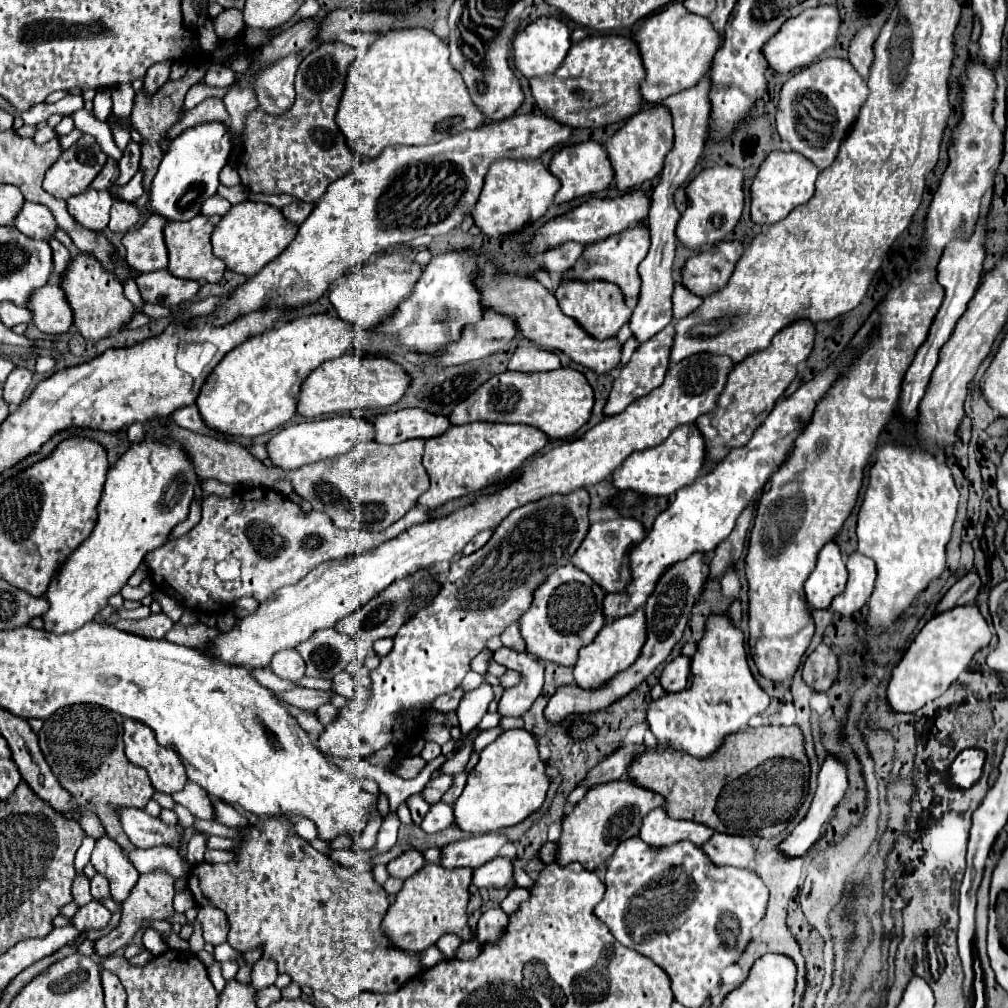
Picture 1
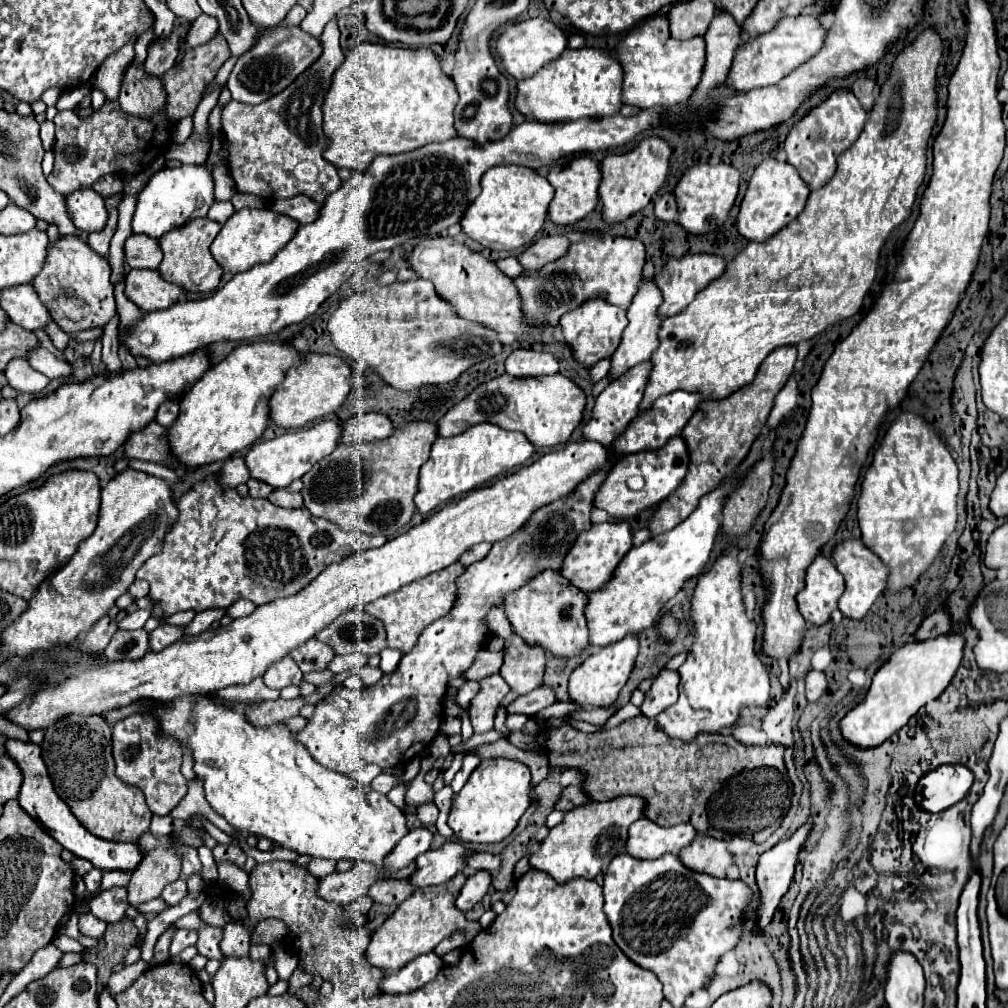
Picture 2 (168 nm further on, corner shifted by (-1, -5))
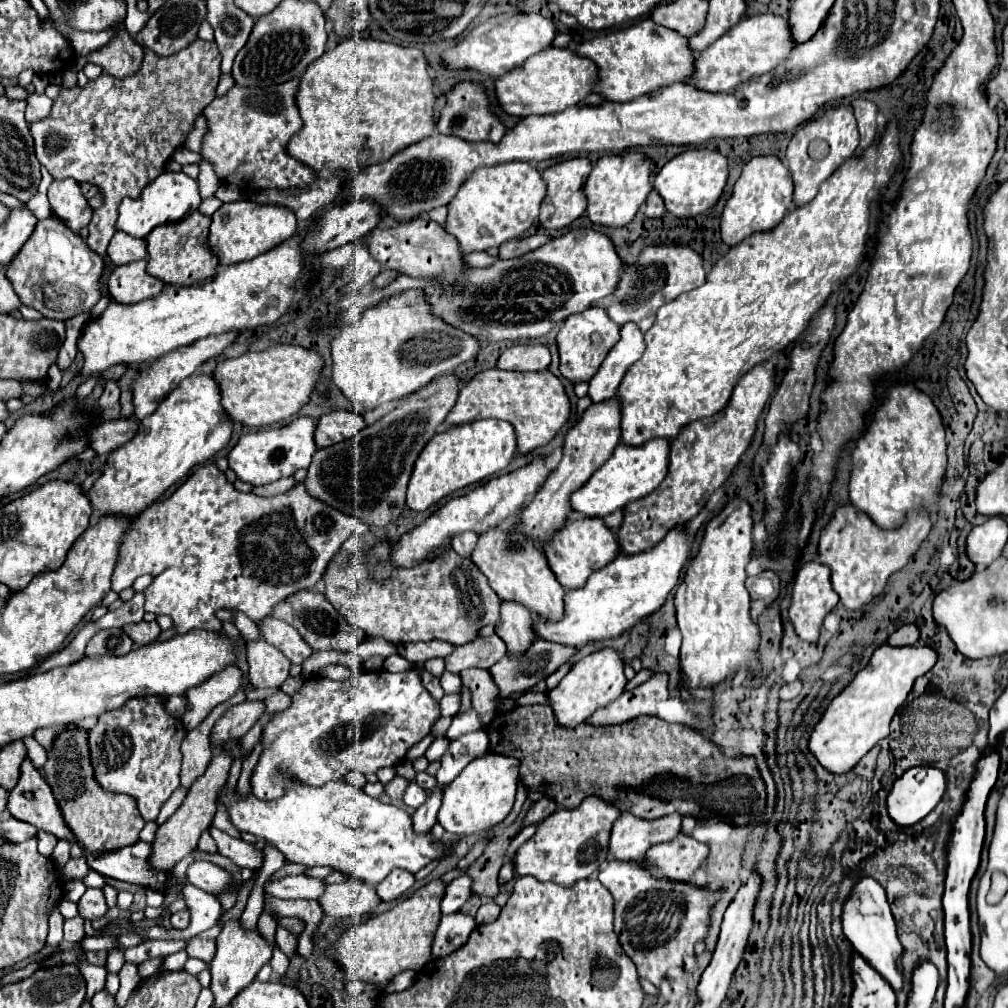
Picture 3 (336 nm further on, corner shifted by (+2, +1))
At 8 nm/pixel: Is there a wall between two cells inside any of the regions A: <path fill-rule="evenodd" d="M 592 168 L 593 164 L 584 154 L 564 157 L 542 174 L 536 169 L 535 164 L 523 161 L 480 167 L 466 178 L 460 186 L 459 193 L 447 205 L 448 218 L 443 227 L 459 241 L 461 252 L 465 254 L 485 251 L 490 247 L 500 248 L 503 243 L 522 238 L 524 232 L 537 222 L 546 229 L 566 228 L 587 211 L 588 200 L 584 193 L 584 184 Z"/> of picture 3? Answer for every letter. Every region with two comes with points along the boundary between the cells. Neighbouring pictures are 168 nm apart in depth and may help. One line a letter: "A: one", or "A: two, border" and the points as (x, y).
A: two, border (541, 174), (541, 179), (545, 185), (545, 194), (538, 210), (538, 221)

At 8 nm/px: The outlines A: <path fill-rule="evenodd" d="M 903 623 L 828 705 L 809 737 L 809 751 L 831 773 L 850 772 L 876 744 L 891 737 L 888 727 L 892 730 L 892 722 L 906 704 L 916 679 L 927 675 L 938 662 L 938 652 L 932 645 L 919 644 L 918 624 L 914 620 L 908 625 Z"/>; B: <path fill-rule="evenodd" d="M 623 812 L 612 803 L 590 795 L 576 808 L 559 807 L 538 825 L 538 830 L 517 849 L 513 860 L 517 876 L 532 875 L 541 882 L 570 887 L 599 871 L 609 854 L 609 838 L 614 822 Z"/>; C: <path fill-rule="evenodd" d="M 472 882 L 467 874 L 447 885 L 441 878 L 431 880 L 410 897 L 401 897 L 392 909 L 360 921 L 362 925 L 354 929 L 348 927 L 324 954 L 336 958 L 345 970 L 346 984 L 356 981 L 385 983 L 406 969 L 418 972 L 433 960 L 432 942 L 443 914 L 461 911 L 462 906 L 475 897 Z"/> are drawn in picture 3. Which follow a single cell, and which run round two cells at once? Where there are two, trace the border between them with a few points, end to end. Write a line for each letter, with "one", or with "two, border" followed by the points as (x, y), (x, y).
A: two, border (887, 641), (893, 645), (918, 644)
B: one
C: two, border (447, 885), (440, 902), (442, 914)

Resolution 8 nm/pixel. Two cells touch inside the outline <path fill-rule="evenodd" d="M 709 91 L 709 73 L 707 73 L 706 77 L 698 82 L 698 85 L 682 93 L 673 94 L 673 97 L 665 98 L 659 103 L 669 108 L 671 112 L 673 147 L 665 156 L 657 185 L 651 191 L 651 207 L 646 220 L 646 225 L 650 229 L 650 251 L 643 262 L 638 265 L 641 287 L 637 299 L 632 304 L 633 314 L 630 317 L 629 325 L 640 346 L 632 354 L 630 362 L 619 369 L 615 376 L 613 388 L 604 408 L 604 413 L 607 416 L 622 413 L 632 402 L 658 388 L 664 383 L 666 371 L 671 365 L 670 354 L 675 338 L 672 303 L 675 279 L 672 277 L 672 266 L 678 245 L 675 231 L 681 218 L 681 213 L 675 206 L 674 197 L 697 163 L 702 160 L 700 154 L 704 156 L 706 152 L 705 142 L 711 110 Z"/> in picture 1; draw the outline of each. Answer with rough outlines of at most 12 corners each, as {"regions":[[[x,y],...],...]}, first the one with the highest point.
{"regions":[[[709,73],[659,103],[673,147],[651,191],[650,251],[629,325],[646,343],[673,321],[674,197],[706,152]],[[671,321],[619,369],[604,413],[622,413],[665,380]]]}

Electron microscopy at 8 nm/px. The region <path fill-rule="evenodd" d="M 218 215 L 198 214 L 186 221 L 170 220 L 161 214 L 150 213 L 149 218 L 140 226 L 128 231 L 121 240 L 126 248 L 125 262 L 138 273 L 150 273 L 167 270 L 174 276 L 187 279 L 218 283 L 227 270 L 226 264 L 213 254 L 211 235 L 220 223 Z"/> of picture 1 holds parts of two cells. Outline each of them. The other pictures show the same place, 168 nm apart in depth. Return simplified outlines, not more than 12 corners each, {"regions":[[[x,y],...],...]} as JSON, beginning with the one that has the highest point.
{"regions":[[[150,213],[121,240],[138,273],[168,269],[167,219]],[[218,215],[170,220],[163,231],[168,271],[218,283],[213,254]]]}

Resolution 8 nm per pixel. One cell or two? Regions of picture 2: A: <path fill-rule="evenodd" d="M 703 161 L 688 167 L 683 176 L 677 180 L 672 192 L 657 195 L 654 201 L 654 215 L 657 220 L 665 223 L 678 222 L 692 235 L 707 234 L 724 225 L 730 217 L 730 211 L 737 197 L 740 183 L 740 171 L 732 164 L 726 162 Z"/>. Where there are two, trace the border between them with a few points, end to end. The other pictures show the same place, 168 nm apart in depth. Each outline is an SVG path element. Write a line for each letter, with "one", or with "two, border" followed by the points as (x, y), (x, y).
A: two, border (672, 192), (676, 203), (676, 221)

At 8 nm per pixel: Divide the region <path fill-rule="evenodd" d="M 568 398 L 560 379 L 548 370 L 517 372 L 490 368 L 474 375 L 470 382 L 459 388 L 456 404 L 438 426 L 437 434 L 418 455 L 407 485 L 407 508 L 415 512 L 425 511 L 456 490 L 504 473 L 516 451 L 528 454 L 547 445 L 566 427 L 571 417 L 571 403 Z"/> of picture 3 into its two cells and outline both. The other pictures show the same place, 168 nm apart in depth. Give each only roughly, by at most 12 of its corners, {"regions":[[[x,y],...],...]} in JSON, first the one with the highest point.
{"regions":[[[490,368],[459,388],[437,432],[482,419],[547,445],[571,403],[548,370]],[[501,419],[437,432],[415,461],[407,508],[504,473],[516,431]]]}

